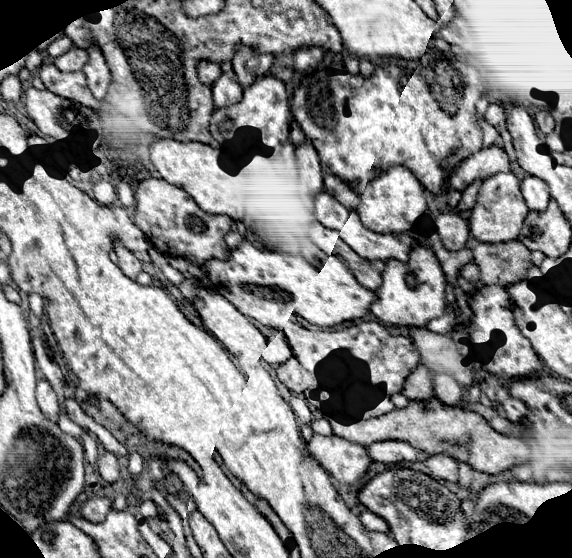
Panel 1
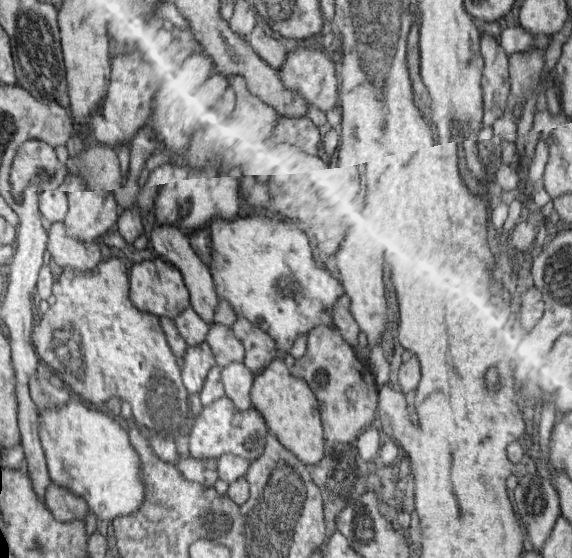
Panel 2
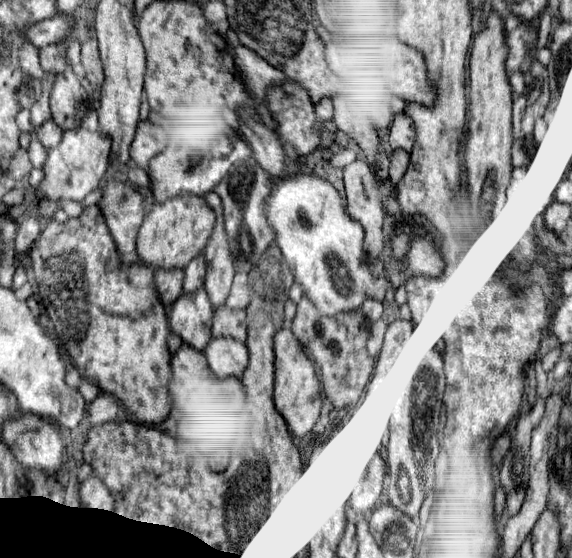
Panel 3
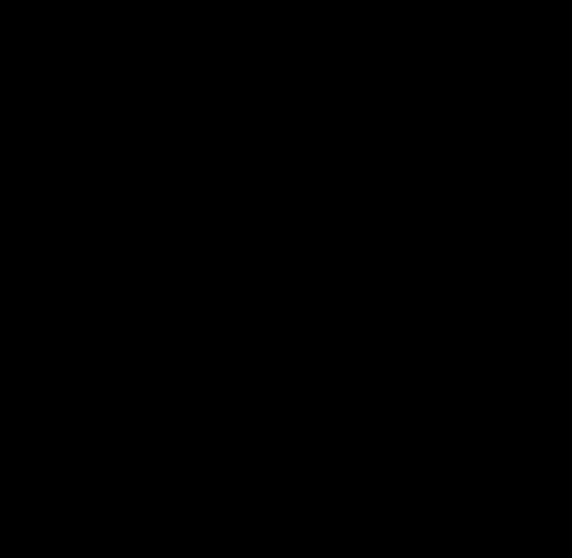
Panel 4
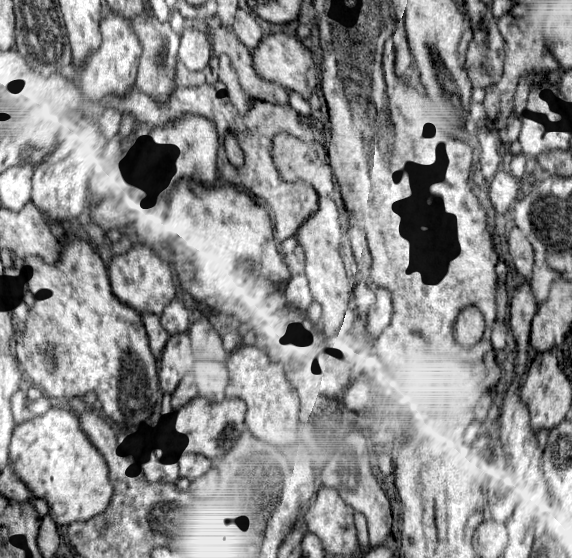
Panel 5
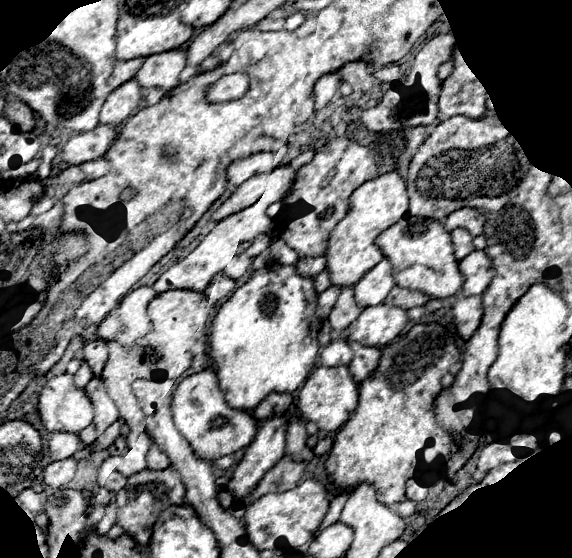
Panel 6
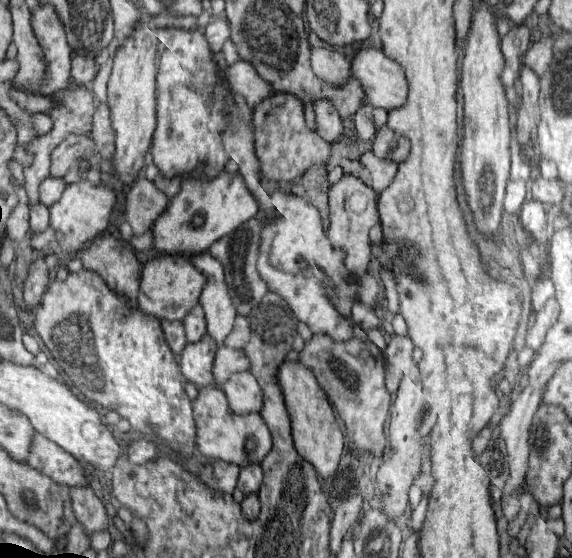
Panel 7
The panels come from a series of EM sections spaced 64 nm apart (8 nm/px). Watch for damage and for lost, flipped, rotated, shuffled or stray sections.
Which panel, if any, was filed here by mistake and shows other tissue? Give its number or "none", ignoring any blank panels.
none

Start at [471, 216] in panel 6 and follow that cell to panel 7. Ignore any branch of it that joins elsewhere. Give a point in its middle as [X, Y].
[251, 508]

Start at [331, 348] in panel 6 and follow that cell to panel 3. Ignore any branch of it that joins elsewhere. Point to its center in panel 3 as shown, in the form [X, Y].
[195, 273]

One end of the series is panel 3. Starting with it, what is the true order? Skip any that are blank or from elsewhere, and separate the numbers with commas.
3, 7, 1, 2, 5, 6

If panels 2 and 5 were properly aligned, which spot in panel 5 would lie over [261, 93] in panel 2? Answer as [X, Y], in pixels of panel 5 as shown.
[249, 79]

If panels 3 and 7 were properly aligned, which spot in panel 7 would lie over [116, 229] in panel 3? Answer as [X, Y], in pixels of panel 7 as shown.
[114, 290]

